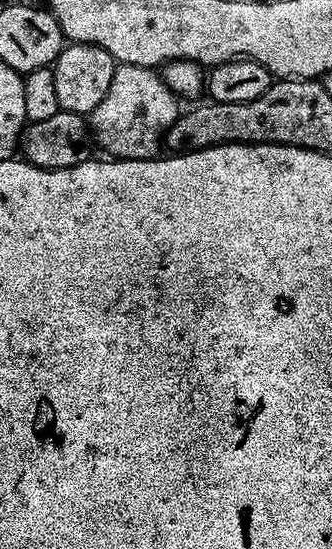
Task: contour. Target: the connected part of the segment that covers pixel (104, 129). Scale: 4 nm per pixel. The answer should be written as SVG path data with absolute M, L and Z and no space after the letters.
M118 65L111 76L107 96L91 115L91 133L96 145L106 150L106 155L118 158L151 158L162 149L166 131L179 117L178 95L165 86L162 75L147 66Z

